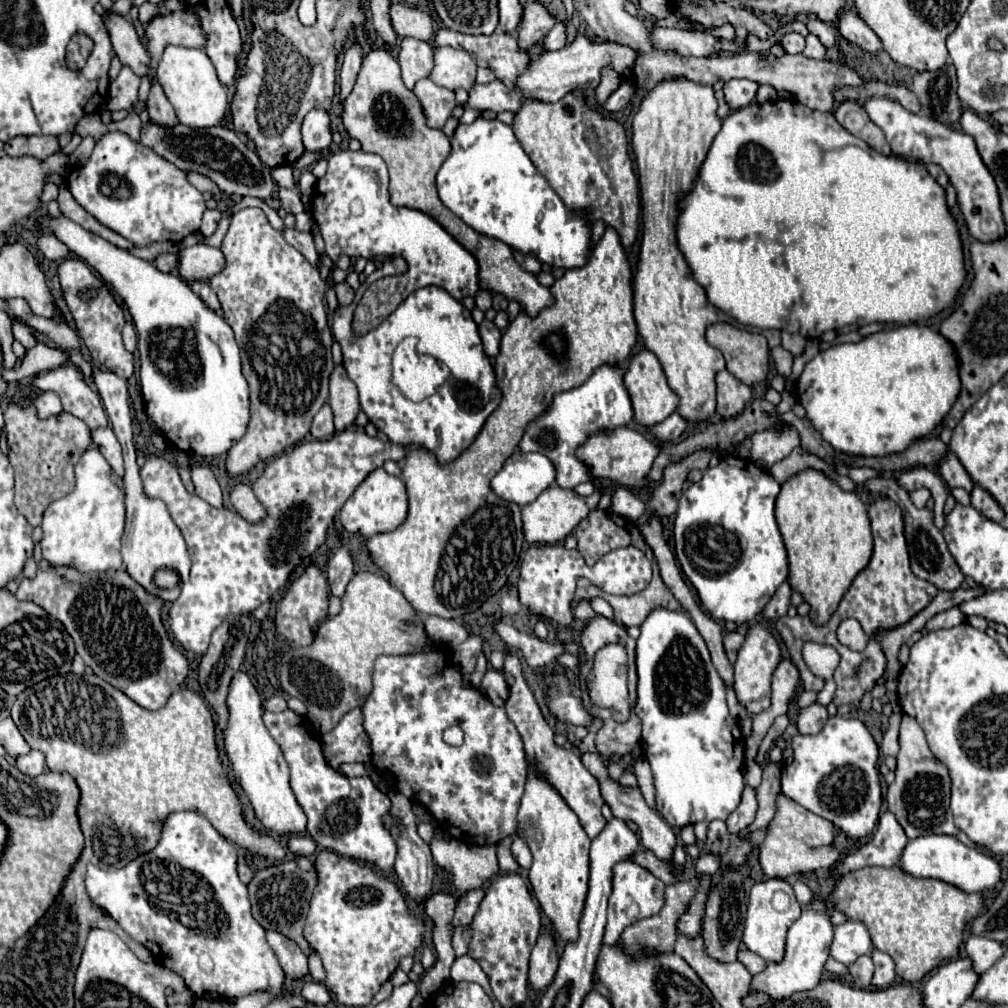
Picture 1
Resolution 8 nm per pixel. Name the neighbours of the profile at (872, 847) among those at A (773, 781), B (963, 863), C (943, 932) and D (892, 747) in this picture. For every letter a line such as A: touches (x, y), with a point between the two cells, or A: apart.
A: apart
B: touches (902, 851)
C: touches (867, 866)
D: apart

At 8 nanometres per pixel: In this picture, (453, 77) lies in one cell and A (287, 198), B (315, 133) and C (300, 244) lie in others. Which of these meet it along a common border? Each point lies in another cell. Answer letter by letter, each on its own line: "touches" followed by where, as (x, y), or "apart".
A: apart
B: apart
C: apart

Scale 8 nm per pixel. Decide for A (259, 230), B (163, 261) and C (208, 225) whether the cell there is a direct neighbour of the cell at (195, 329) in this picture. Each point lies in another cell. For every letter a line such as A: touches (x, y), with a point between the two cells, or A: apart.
A: touches (243, 377)
B: touches (163, 271)
C: apart

